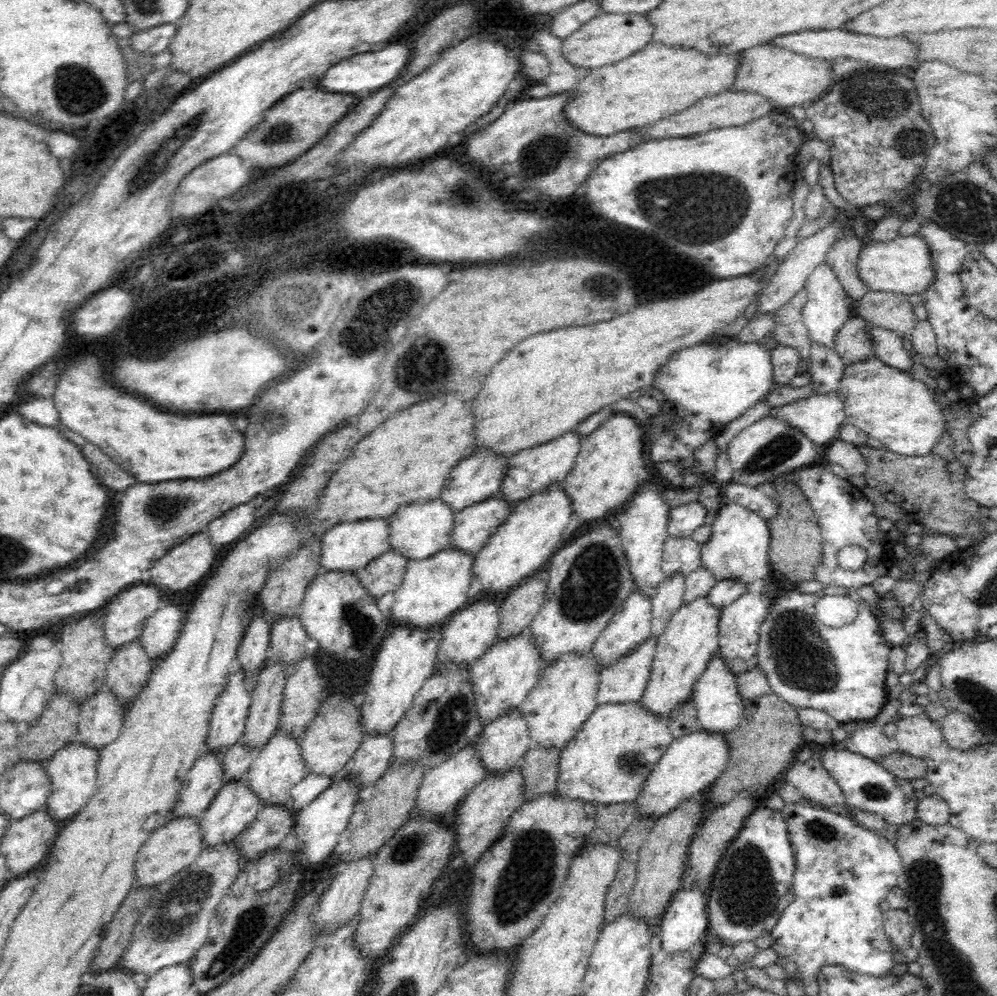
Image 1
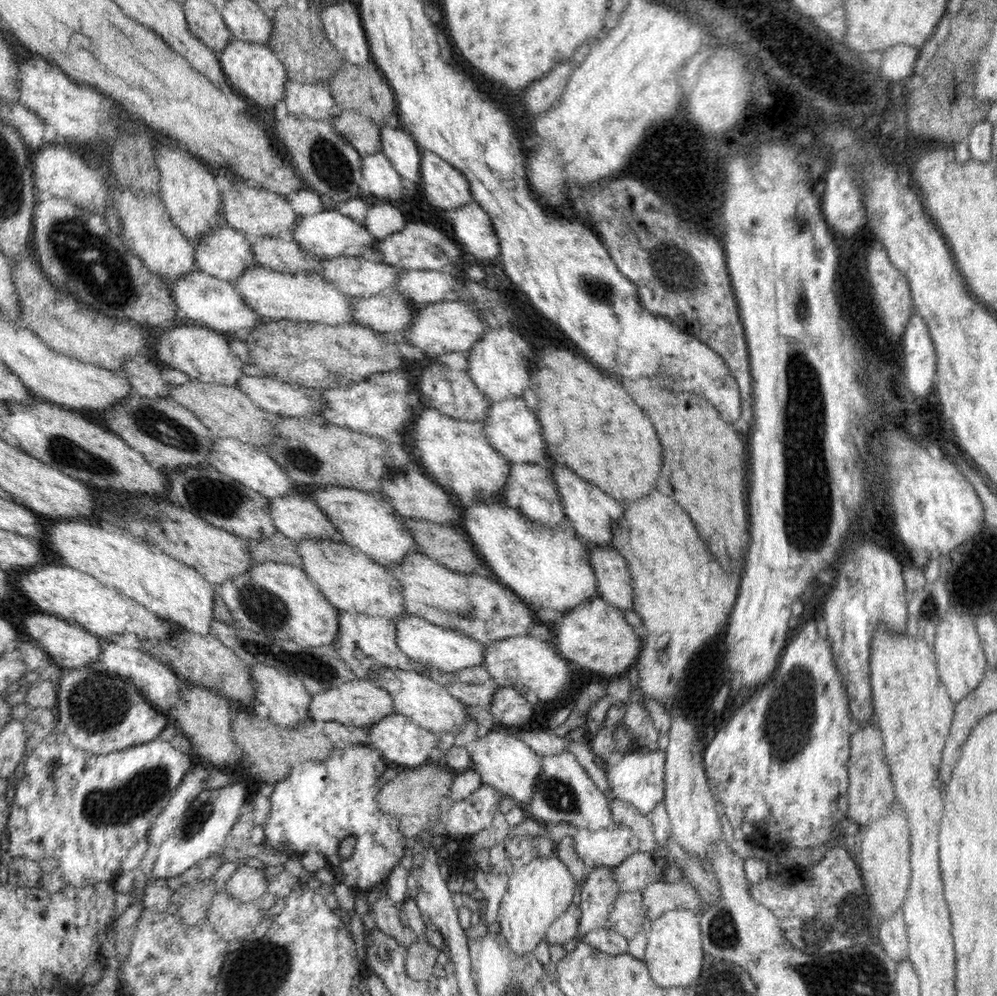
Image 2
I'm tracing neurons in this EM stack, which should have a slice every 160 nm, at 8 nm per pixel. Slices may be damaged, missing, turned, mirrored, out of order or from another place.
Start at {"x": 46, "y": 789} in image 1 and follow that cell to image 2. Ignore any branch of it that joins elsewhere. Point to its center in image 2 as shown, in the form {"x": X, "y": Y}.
{"x": 245, "y": 20}

